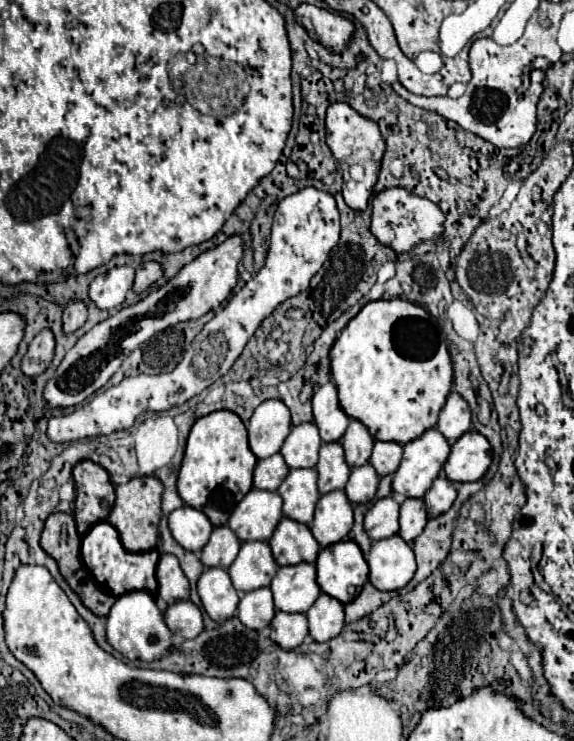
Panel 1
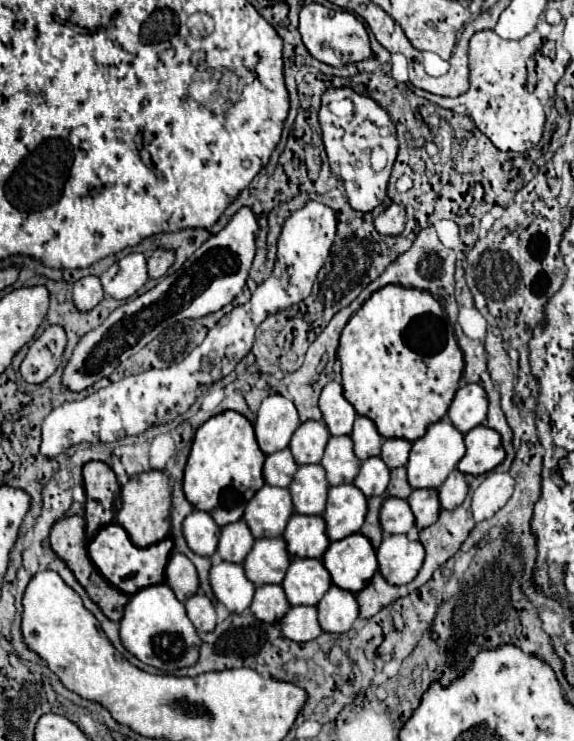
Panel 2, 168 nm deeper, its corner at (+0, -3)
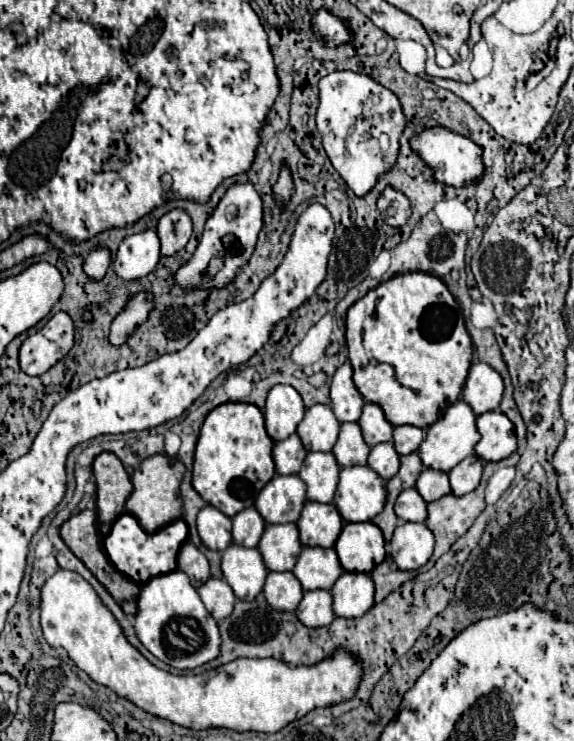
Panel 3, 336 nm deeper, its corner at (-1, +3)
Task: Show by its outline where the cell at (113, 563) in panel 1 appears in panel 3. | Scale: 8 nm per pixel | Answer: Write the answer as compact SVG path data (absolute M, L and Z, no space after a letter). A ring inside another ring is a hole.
M122 514L110 534L104 538L104 550L108 554L108 558L112 560L112 564L126 574L130 580L134 582L148 582L152 576L160 576L160 574L168 574L172 570L176 570L176 554L180 550L180 546L184 544L188 536L188 528L184 524L184 520L176 520L164 528L160 528L158 532L144 532L136 518L132 514Z

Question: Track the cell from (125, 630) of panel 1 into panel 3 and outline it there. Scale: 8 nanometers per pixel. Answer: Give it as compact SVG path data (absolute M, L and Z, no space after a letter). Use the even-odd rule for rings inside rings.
M180 570L160 574L160 578L152 578L142 586L134 632L148 652L178 670L192 670L214 660L220 648L218 622L206 612L196 588Z

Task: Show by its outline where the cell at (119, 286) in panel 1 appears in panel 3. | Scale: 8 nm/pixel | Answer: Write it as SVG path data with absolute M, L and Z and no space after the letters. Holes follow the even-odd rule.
M144 230L126 236L114 260L116 276L124 280L138 280L148 276L160 260L160 242L154 230Z

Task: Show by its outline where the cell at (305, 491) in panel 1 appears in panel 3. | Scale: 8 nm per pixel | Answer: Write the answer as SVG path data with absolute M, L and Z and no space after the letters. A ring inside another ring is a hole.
M310 452L298 472L306 484L306 498L310 502L330 504L336 492L338 472L340 468L332 452Z

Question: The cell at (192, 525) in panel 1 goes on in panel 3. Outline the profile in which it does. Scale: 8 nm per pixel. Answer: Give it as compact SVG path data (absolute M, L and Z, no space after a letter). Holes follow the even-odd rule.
M204 506L200 512L198 512L198 518L196 518L196 528L198 528L198 536L200 540L204 542L206 548L210 550L226 550L228 544L232 542L232 520L222 514L218 508L214 506Z

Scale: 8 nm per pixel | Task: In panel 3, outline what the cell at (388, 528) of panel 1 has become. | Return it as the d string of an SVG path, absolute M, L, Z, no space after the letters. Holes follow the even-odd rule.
M408 488L398 496L394 512L404 522L424 522L426 520L426 502L414 488Z

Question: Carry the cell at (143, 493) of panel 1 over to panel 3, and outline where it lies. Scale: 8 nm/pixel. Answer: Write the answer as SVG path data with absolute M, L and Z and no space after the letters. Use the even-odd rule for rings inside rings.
M156 454L140 462L132 474L132 494L126 500L126 512L132 514L142 530L146 532L156 532L158 528L174 522L182 514L182 500L180 500L180 480L184 474L184 464L176 456L166 456L166 454Z

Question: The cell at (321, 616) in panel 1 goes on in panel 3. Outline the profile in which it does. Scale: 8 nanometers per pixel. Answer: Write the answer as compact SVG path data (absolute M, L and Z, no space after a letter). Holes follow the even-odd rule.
M342 572L330 594L334 616L360 618L374 604L374 582L370 574Z

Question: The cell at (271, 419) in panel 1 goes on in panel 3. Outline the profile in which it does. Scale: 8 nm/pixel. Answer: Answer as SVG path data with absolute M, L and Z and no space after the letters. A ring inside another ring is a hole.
M278 384L268 392L264 420L266 420L266 432L274 442L280 442L290 434L294 434L302 416L304 416L304 404L300 394L292 386Z

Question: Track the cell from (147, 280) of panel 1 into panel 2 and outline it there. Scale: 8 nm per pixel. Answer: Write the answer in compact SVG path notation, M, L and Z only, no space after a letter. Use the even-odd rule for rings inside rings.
M155 248L153 254L149 256L149 276L151 278L161 278L169 266L175 260L175 252L167 250L167 248Z

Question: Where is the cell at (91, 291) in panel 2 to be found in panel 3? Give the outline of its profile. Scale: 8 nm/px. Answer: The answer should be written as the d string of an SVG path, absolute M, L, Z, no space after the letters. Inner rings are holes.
M98 248L98 250L94 250L94 252L86 258L86 262L84 262L84 272L88 274L88 278L92 278L92 280L98 282L100 278L104 278L108 266L110 266L110 252L104 250L104 248Z

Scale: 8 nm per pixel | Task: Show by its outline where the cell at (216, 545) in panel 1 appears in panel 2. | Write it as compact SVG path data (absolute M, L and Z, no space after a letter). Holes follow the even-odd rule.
M237 520L233 524L223 526L221 530L221 540L219 540L219 556L223 560L231 560L231 562L243 562L245 556L249 554L249 550L253 548L253 534L247 526L245 520Z

